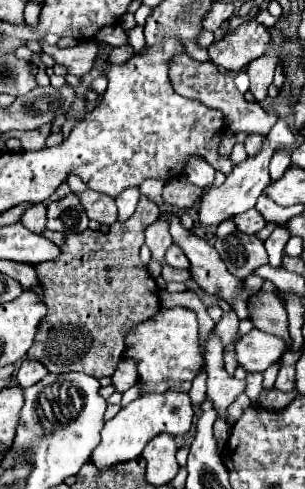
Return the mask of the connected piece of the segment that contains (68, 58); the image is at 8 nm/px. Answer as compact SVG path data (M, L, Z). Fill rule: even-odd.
M43 39L39 40L43 53L55 57L57 63L65 65L71 75L85 75L91 71L95 55L97 55L97 41L81 41L79 45L71 47L71 53L61 53L59 47L48 45ZM75 67L75 69L73 69Z

